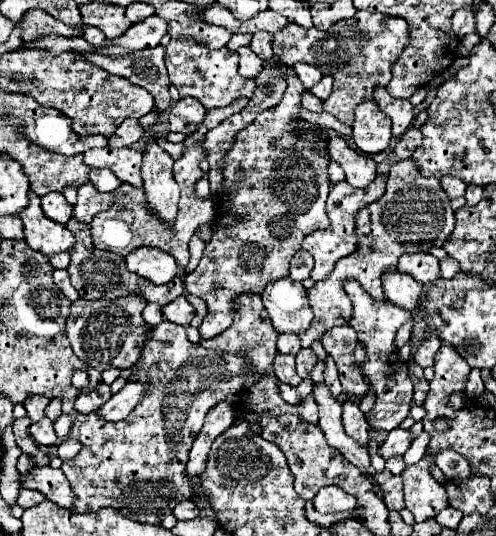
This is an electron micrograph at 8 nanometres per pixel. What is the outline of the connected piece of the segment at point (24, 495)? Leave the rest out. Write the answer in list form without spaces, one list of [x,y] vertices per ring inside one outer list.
[[[22,488],[16,502],[22,508],[32,508],[32,506],[44,502],[44,500],[46,500],[46,496],[42,496],[42,492],[36,492],[36,490],[30,490],[30,488]]]

